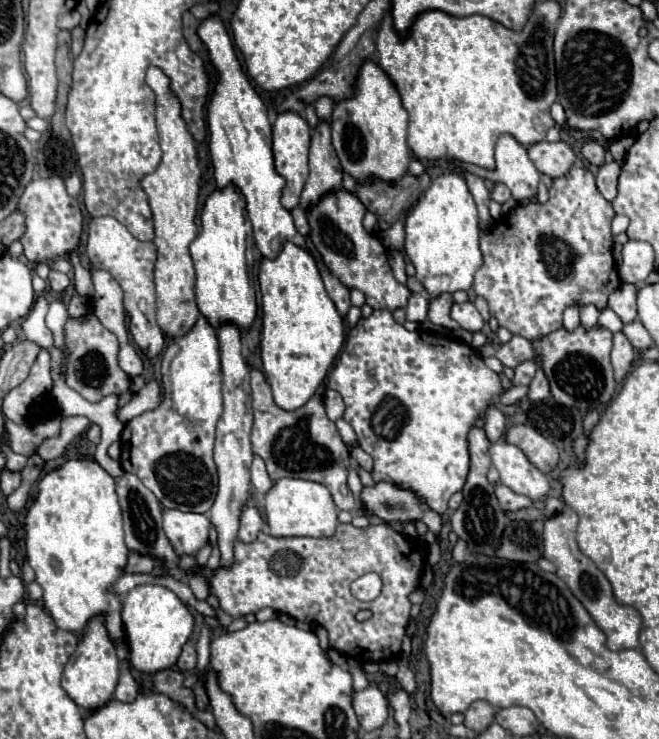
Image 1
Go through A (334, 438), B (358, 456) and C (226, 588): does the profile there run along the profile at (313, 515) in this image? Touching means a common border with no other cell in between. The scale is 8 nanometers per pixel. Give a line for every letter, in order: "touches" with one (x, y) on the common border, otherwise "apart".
A: touches (313, 481)
B: apart
C: touches (302, 536)

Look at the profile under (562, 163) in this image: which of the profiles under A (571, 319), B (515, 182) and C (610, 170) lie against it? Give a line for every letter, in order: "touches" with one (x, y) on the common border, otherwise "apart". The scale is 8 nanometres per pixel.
A: apart
B: touches (532, 162)
C: apart

